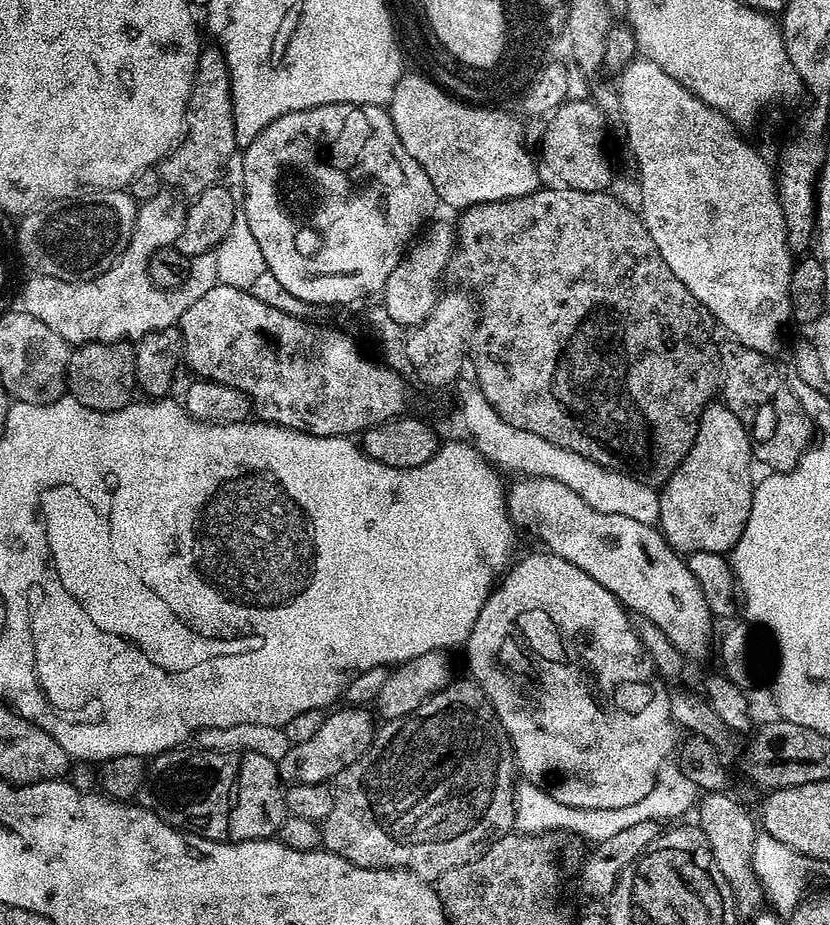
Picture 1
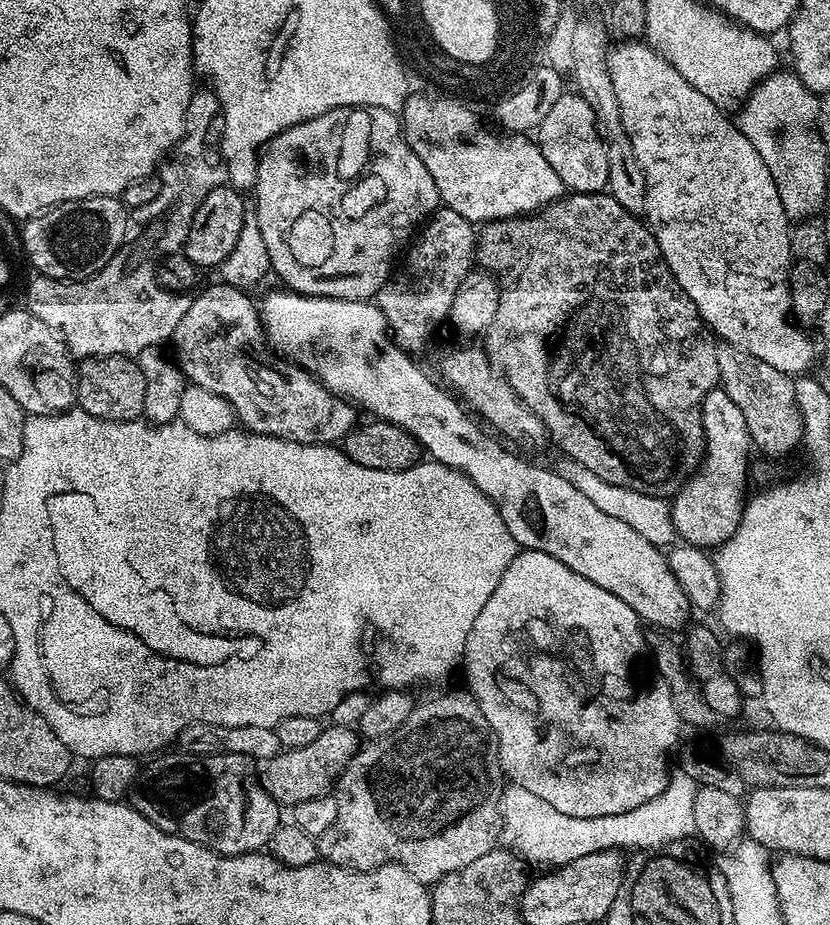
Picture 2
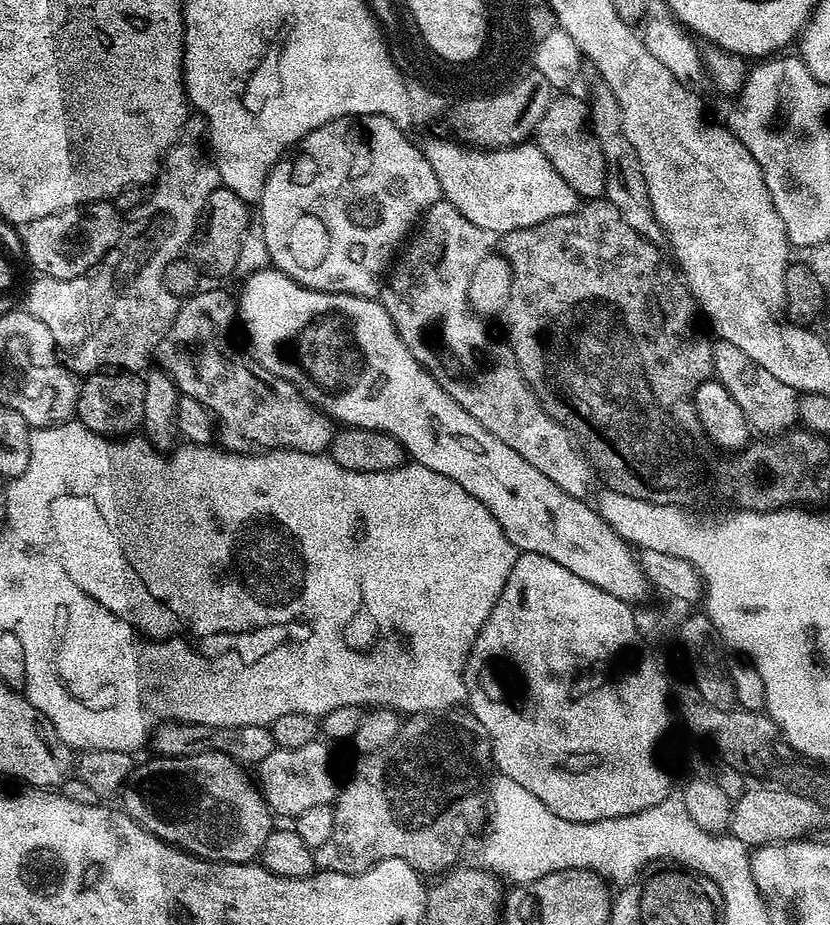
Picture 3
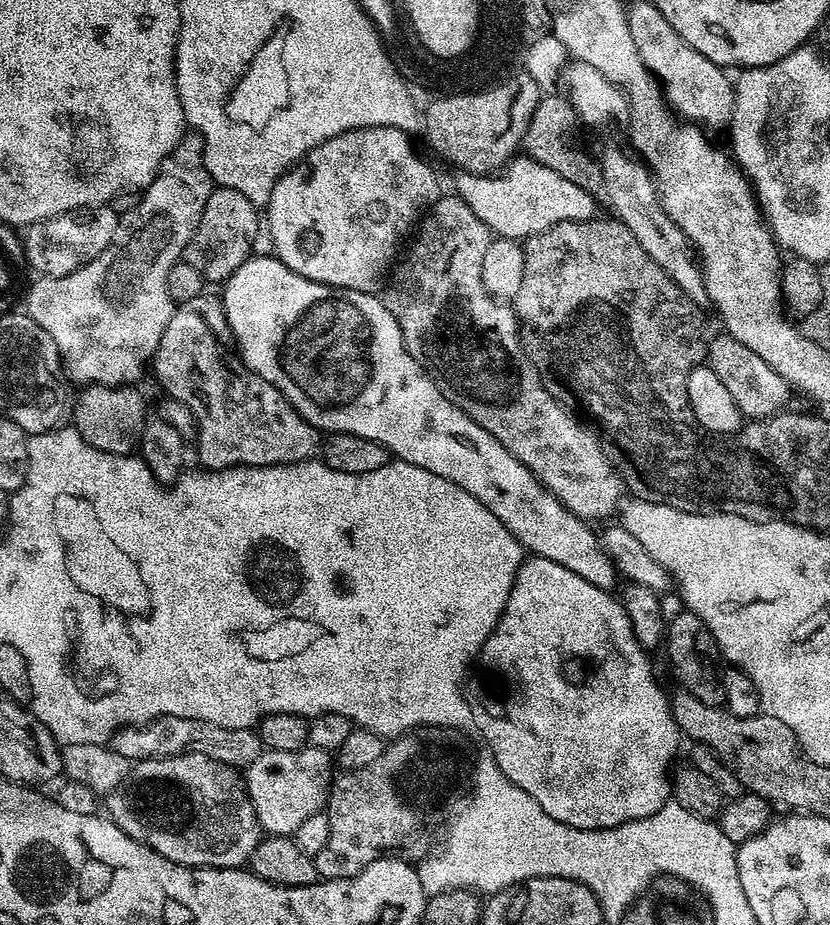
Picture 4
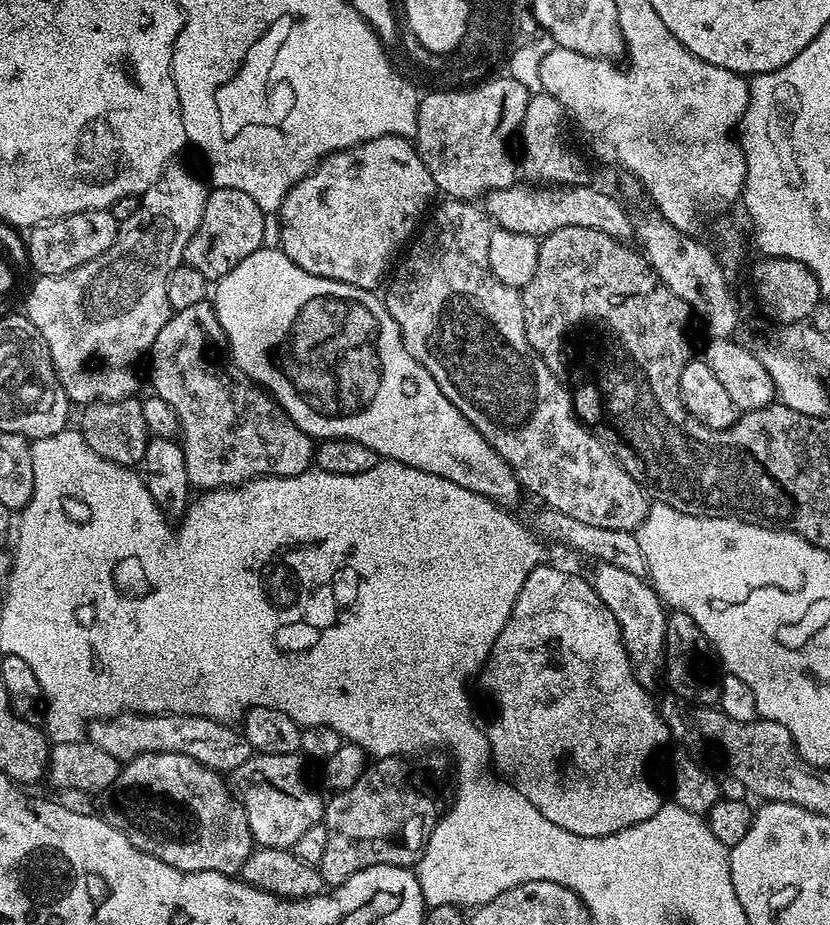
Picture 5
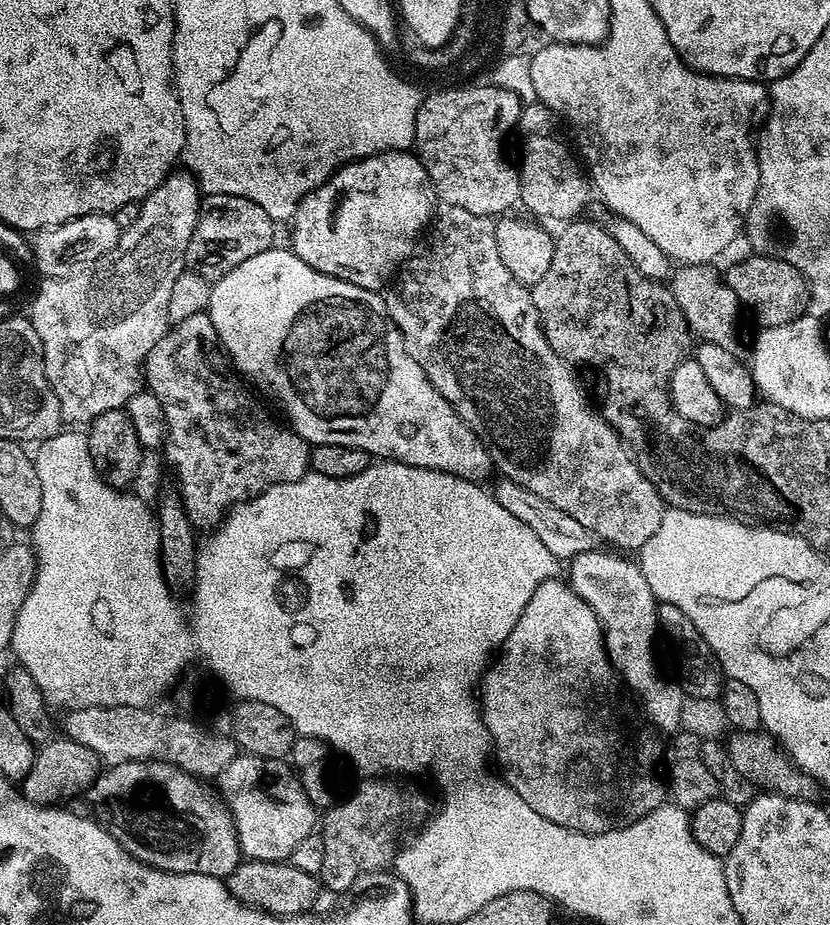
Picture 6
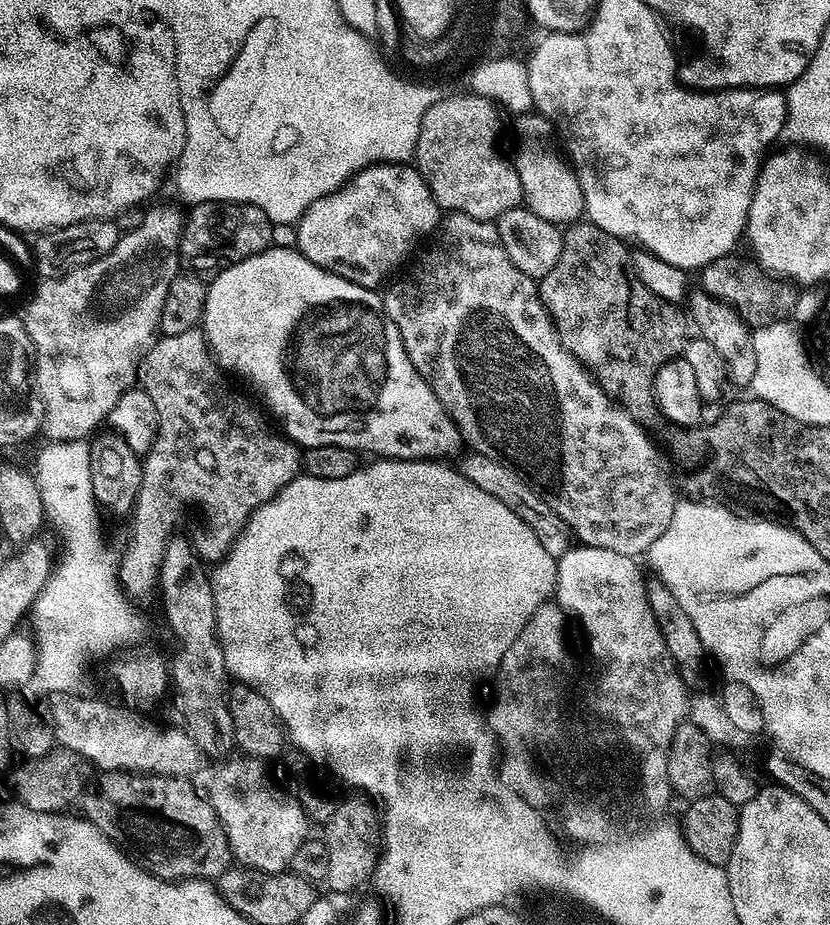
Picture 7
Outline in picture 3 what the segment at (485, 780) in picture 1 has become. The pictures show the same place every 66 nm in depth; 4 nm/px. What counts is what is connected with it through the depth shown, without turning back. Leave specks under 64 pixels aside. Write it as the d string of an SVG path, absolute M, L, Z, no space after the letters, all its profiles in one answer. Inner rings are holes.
M453 710L447 714L421 714L418 716L408 716L407 719L401 723L400 729L397 730L397 734L395 738L390 742L389 745L383 746L380 750L376 750L373 753L368 755L361 755L359 757L360 761L357 762L356 765L352 768L352 773L348 776L348 781L341 783L339 785L338 791L336 793L336 799L334 801L334 830L330 833L330 839L324 843L322 846L318 846L314 849L316 853L316 866L317 869L321 872L337 872L338 874L350 874L353 876L354 874L358 874L359 872L365 872L368 868L373 868L375 864L378 862L382 862L383 860L389 860L390 858L402 858L408 865L412 868L415 868L417 872L421 874L427 874L427 872L440 872L436 874L444 874L449 871L453 867L451 865L455 862L456 859L460 856L460 851L464 848L464 843L468 840L468 835L471 834L472 831L475 830L476 827L479 826L480 823L485 823L486 820L486 781L489 779L488 776L488 768L489 772L490 769L493 767L492 763L492 744L488 740L488 735L486 734L486 730L482 726L482 722L478 722L478 718L472 715L471 711L468 710Z

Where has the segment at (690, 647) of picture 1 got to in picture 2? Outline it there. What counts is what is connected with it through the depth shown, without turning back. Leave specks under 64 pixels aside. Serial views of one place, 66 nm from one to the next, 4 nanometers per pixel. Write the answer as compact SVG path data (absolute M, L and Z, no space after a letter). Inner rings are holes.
M291 290L283 291L270 293L264 304L262 300L259 305L268 343L277 353L285 352L280 354L291 363L306 369L335 396L343 396L357 409L365 408L372 412L368 414L375 419L396 424L409 432L431 459L466 474L470 482L474 482L474 486L478 486L478 490L482 490L482 494L494 502L498 514L502 514L502 522L506 522L506 530L510 530L510 538L514 538L521 549L538 550L542 554L550 554L550 558L558 558L558 562L570 566L574 574L582 574L582 578L590 578L594 586L602 586L602 590L610 590L614 598L622 598L622 602L626 602L626 606L635 610L641 621L653 629L683 629L689 623L688 612L693 611L693 606L678 578L671 572L667 555L657 545L646 542L638 530L630 530L626 522L610 518L610 514L598 510L598 506L594 506L594 502L590 502L590 498L586 498L586 494L582 494L582 490L578 490L578 486L570 483L559 471L551 472L540 464L531 464L515 456L510 449L503 448L495 435L487 436L483 432L485 429L469 415L465 405L447 387L440 386L436 392L437 397L420 392L420 380L416 377L420 372L419 366L390 335L386 318L375 303L367 300L339 300L329 296L301 296Z

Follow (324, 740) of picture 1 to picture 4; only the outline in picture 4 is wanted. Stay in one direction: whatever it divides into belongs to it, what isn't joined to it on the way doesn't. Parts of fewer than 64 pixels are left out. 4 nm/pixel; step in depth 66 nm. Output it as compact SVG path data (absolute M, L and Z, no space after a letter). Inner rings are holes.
M315 747L302 750L282 750L281 752L261 751L248 768L243 769L244 789L248 792L250 802L254 806L254 814L258 818L261 829L270 836L292 836L310 818L310 814L325 811L328 793L334 783L334 760L327 751Z

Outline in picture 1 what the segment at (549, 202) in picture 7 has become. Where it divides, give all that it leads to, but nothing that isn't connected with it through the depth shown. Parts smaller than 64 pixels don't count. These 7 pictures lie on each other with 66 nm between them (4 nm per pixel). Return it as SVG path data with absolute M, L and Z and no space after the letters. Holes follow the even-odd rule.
M588 98L567 99L547 117L542 134L542 156L547 168L565 187L586 190L587 193L607 191L612 178L610 162L606 154L607 115Z

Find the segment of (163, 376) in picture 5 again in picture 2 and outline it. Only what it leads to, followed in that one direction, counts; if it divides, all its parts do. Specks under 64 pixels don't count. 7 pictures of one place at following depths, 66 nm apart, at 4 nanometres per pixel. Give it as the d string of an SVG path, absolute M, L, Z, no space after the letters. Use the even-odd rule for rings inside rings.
M216 282L205 292L199 292L192 296L190 310L182 314L182 322L178 322L170 341L171 347L176 347L175 363L183 372L187 383L200 386L202 390L210 390L210 394L226 398L226 402L230 402L234 410L239 427L263 436L303 444L335 445L343 441L345 434L357 427L357 409L343 396L335 396L306 369L283 359L272 360L273 353L270 351L257 301L252 301L245 289Z

